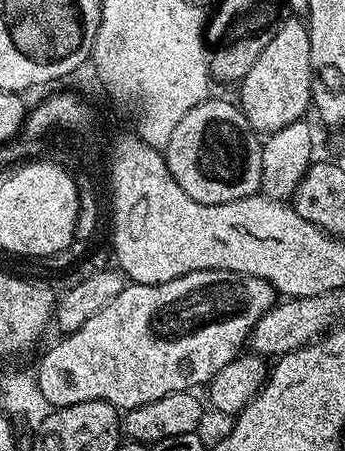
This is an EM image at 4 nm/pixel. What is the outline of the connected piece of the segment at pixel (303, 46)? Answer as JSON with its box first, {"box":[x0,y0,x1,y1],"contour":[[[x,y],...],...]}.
{"box":[238,16,312,132],"contour":[[[292,16],[281,21],[280,30],[262,48],[262,56],[254,60],[254,68],[246,72],[246,76],[238,84],[240,98],[238,105],[244,111],[246,120],[250,120],[252,129],[257,132],[271,132],[286,128],[286,124],[294,124],[305,117],[304,113],[309,113],[312,106],[312,65],[310,64],[310,36],[308,35],[307,25],[299,17]]]}

